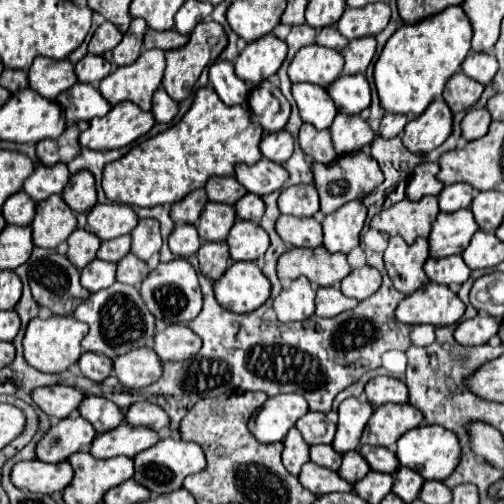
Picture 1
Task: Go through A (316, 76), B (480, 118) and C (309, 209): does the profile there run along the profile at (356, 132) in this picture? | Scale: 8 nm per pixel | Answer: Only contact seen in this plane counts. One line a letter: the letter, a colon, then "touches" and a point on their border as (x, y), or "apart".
A: apart
B: apart
C: apart

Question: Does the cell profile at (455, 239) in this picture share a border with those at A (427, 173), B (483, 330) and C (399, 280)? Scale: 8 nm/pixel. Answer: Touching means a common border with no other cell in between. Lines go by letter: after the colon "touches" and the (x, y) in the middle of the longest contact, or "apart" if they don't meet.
A: apart
B: apart
C: touches (428, 247)

